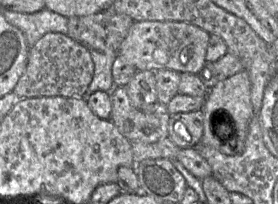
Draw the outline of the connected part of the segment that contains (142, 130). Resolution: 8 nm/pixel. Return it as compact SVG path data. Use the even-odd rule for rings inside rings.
M114 87L110 92L110 120L130 142L155 143L168 137L170 114L159 101L139 110L130 101L126 87Z

